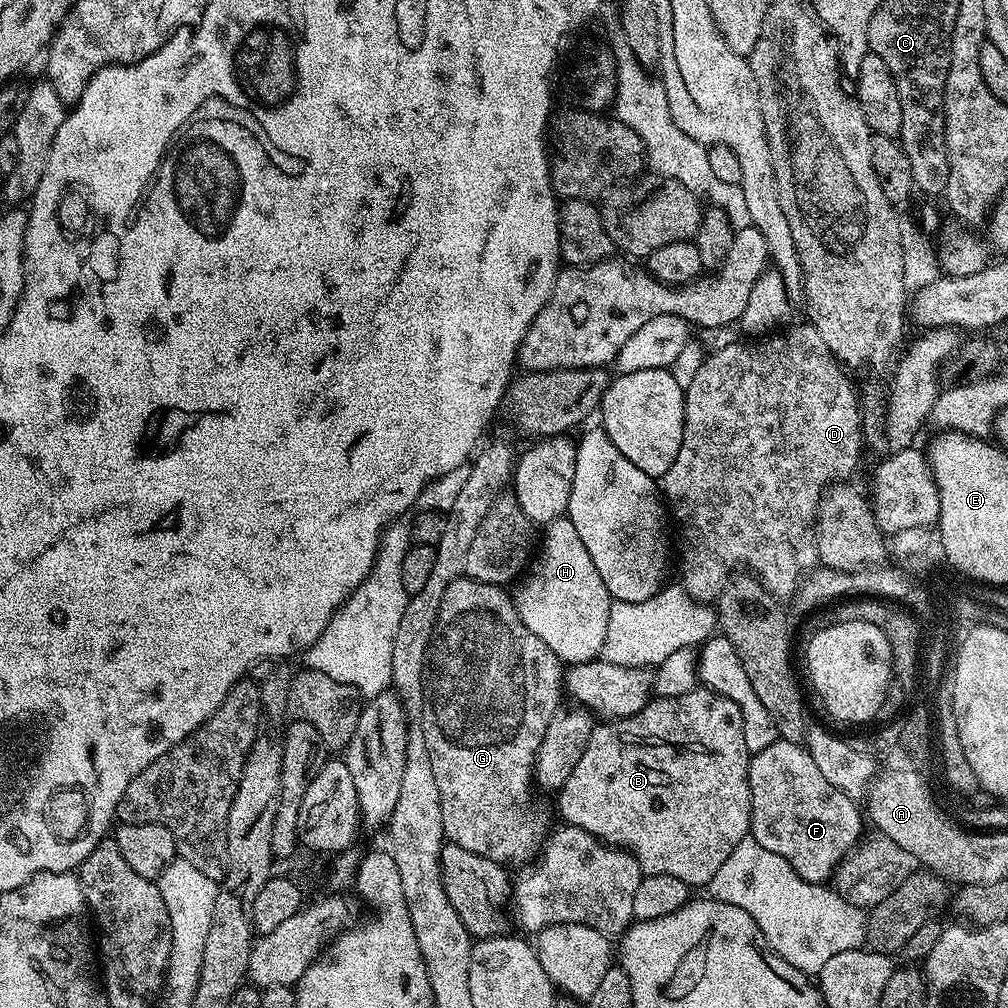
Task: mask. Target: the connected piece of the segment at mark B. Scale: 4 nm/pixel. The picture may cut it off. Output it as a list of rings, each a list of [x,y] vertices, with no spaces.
[[[697,686],[686,694],[678,694],[678,698],[649,699],[648,704],[633,716],[597,723],[592,729],[592,737],[588,739],[586,750],[582,750],[574,770],[570,770],[570,778],[566,778],[566,782],[558,789],[560,797],[556,800],[556,808],[560,811],[561,821],[564,824],[584,830],[600,843],[619,848],[632,855],[643,875],[670,875],[680,878],[689,886],[696,884],[708,886],[711,885],[714,874],[718,874],[718,866],[722,866],[730,850],[734,850],[734,846],[738,846],[738,842],[742,842],[742,838],[749,835],[752,826],[752,803],[748,785],[749,759],[746,738],[742,734],[742,710],[738,710],[738,706],[730,702],[730,698],[722,698],[722,694]]]

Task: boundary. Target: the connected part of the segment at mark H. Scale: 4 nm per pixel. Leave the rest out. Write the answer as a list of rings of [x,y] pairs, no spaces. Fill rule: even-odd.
[[[567,515],[543,525],[542,532],[544,537],[538,540],[540,553],[535,553],[526,572],[528,581],[514,592],[520,624],[565,665],[595,660],[604,651],[606,622],[614,601]]]

